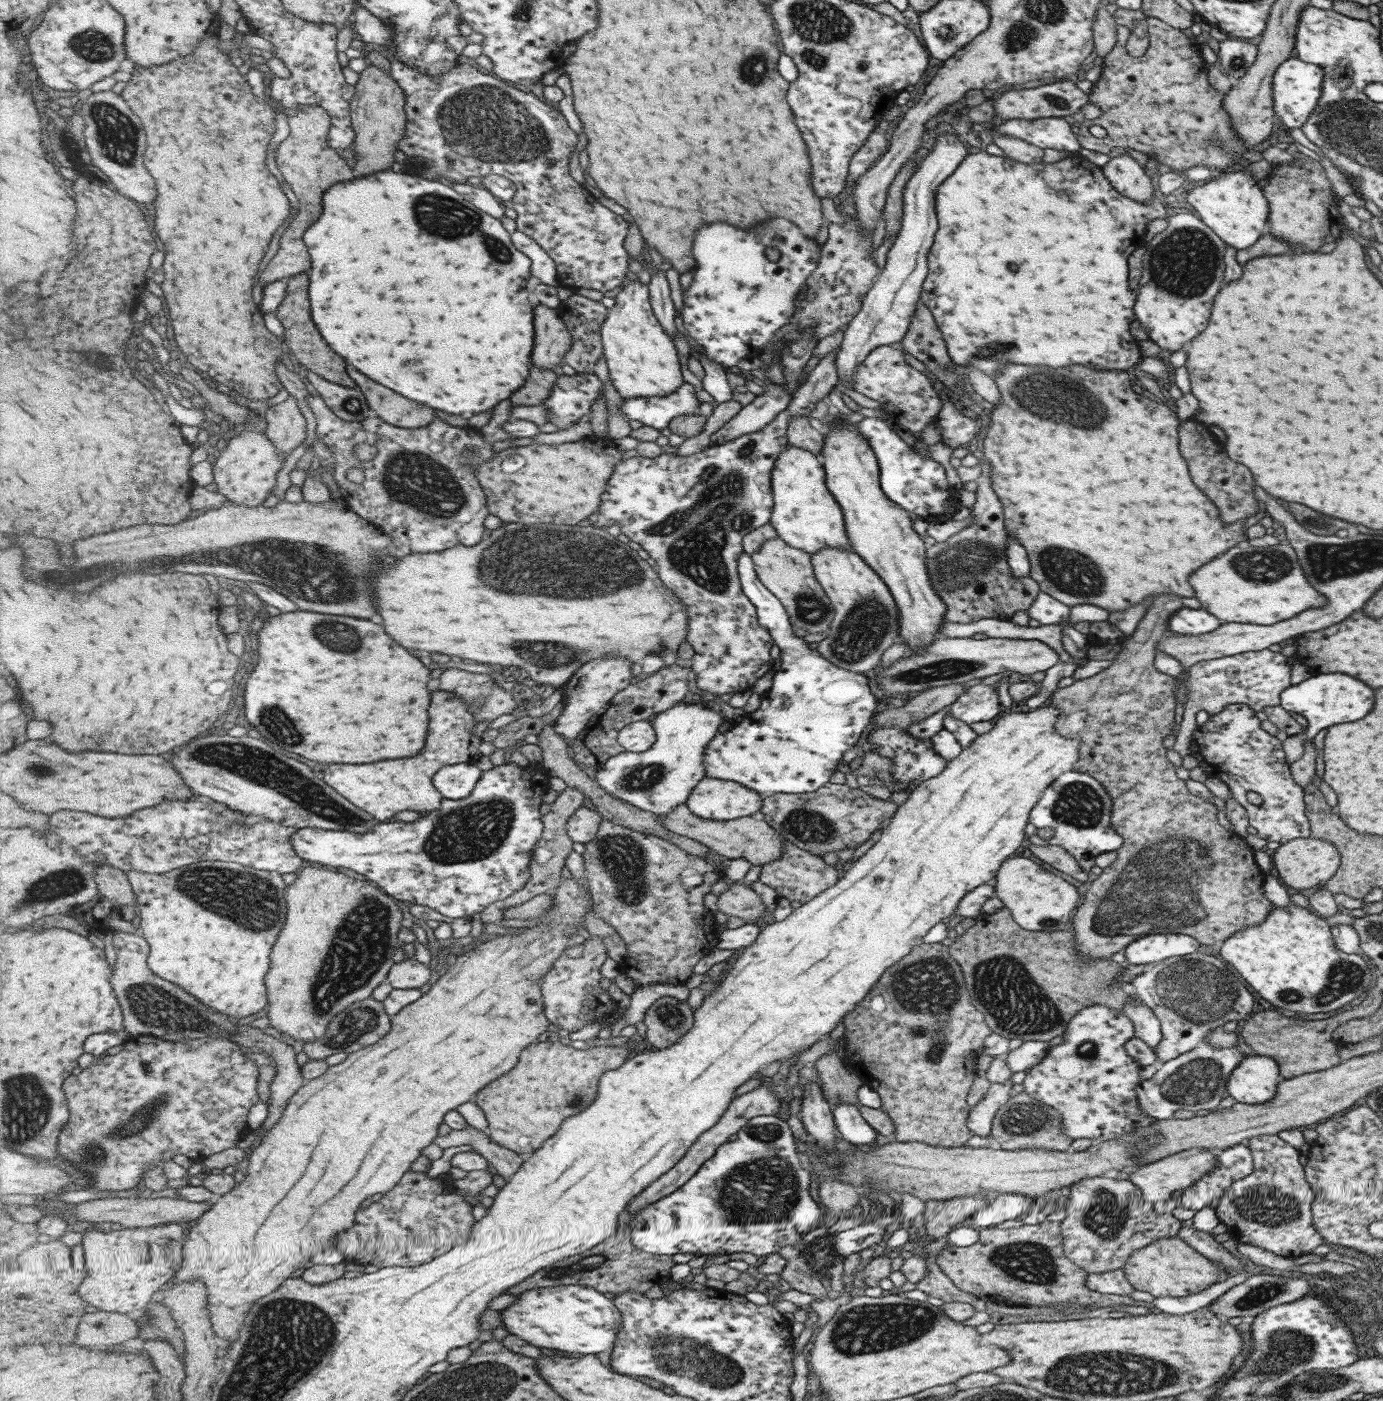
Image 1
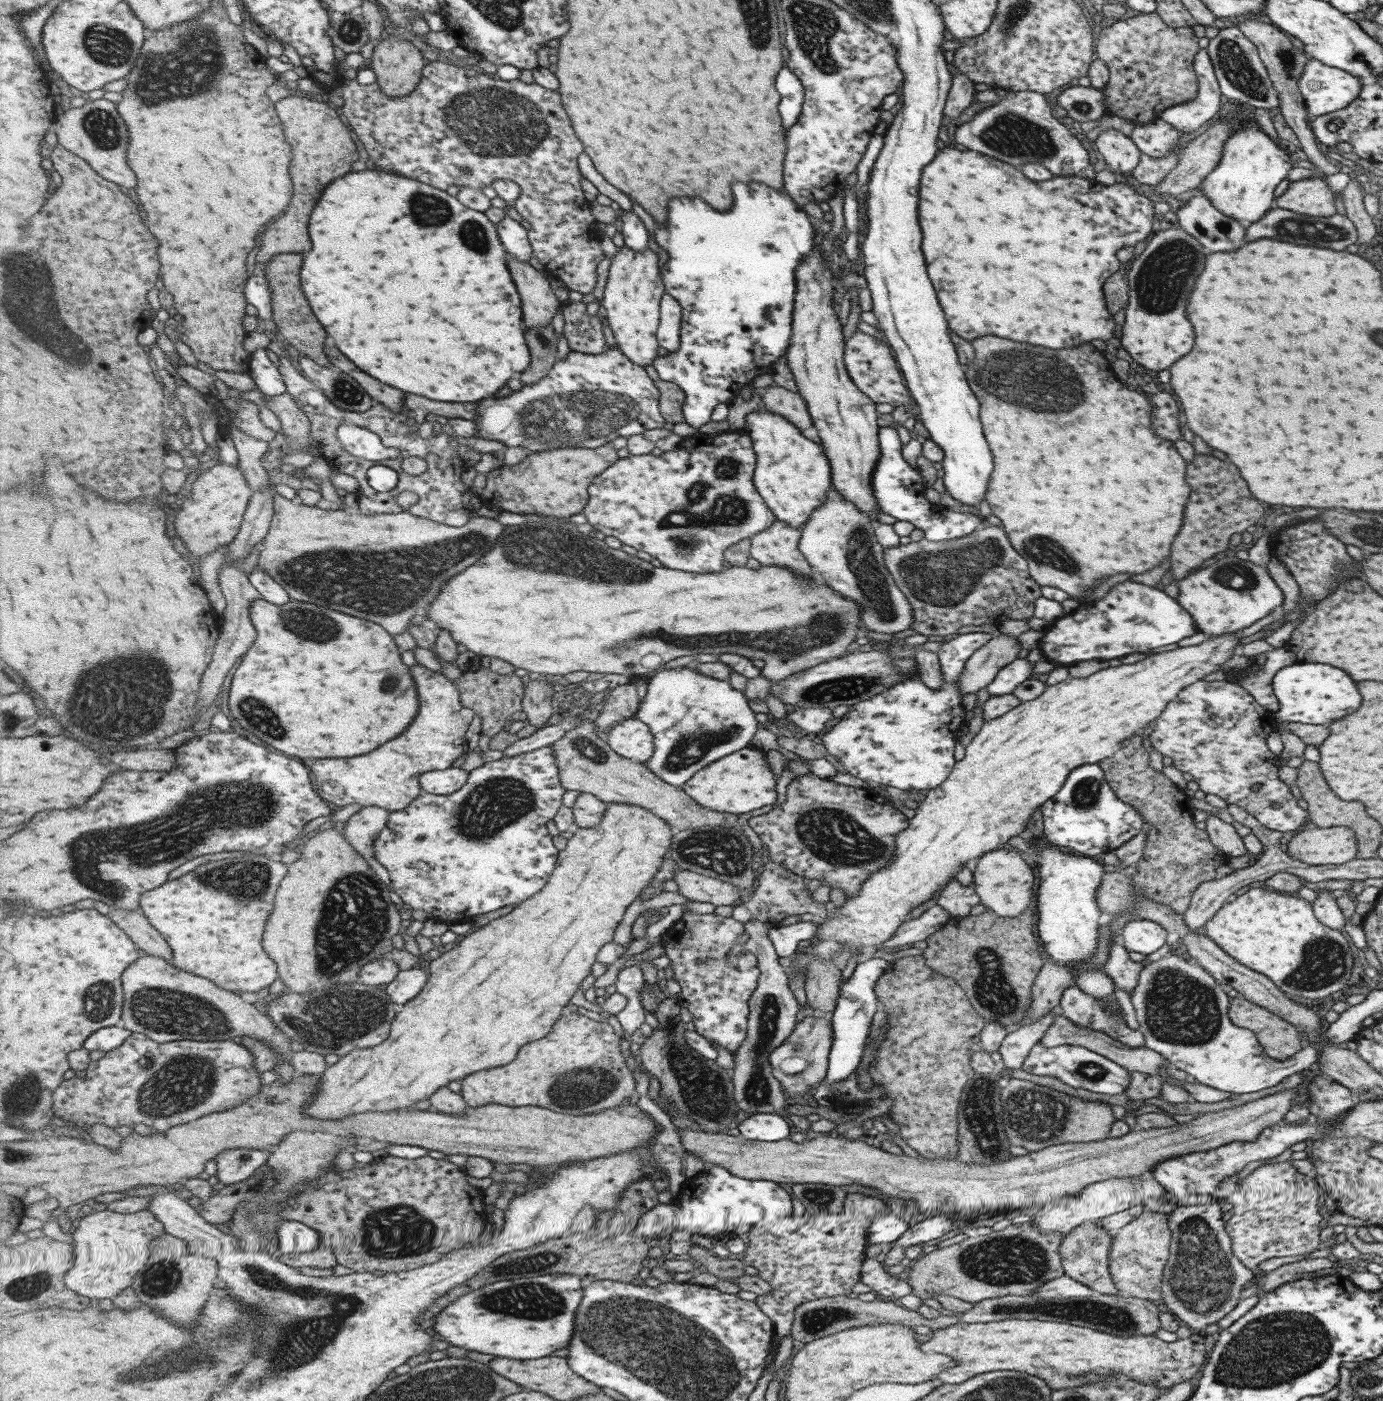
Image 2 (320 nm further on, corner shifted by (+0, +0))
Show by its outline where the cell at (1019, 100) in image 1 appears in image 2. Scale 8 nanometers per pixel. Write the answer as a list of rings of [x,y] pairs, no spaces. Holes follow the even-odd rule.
[[[1091,86],[1068,87],[1057,95],[1056,101],[1077,122],[1097,121],[1107,114],[1103,90]]]

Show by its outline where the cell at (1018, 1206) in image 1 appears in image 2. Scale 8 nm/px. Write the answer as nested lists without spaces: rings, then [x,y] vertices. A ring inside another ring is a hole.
[[[947,1216],[927,1218],[923,1222],[917,1222],[911,1228],[905,1229],[905,1232],[902,1232],[902,1235],[896,1241],[893,1241],[893,1246],[907,1248],[907,1246],[919,1244],[919,1242],[927,1242],[927,1240],[933,1240],[933,1238],[947,1234],[951,1228],[953,1226],[951,1226]]]

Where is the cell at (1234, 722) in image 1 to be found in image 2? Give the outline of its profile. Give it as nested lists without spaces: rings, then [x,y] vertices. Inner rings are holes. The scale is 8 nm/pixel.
[[[1201,679],[1177,692],[1175,698],[1167,703],[1161,714],[1146,730],[1145,740],[1149,750],[1157,750],[1161,756],[1169,756],[1172,766],[1193,776],[1201,792],[1206,795],[1213,794],[1226,804],[1240,806],[1254,816],[1261,826],[1285,835],[1299,828],[1308,814],[1297,805],[1289,792],[1289,787],[1277,779],[1279,760],[1266,746],[1268,735],[1276,731],[1276,728],[1277,720],[1274,713],[1259,706],[1242,686],[1225,679],[1211,682]],[[1253,784],[1261,785],[1253,791]]]

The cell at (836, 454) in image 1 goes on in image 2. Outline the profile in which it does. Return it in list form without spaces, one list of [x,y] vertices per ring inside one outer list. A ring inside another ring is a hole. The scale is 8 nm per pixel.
[[[817,246],[794,268],[794,277],[791,340],[785,355],[787,366],[820,438],[819,446],[830,466],[833,490],[875,520],[875,513],[880,510],[872,495],[870,478],[880,455],[875,423],[878,413],[875,403],[855,387],[844,367],[844,336],[832,299],[833,277],[829,263]]]

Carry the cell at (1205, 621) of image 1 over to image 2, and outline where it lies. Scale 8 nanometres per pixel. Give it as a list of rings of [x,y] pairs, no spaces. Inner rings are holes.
[[[1121,582],[1110,588],[1103,598],[1082,604],[1072,614],[1052,620],[1039,643],[1044,661],[1070,666],[1087,661],[1109,661],[1133,652],[1147,653],[1151,648],[1176,644],[1197,633],[1193,619],[1177,601],[1165,592],[1137,582]]]

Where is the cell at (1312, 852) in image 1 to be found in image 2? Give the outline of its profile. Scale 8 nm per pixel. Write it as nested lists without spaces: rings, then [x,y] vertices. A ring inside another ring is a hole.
[[[1312,826],[1293,835],[1286,844],[1288,856],[1305,864],[1343,864],[1354,858],[1356,836],[1346,826]]]

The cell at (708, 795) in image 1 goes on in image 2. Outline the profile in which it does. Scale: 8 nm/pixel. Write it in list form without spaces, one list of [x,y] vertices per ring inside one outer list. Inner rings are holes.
[[[751,746],[708,764],[682,789],[699,804],[732,815],[747,814],[775,802],[775,776],[761,751]]]

